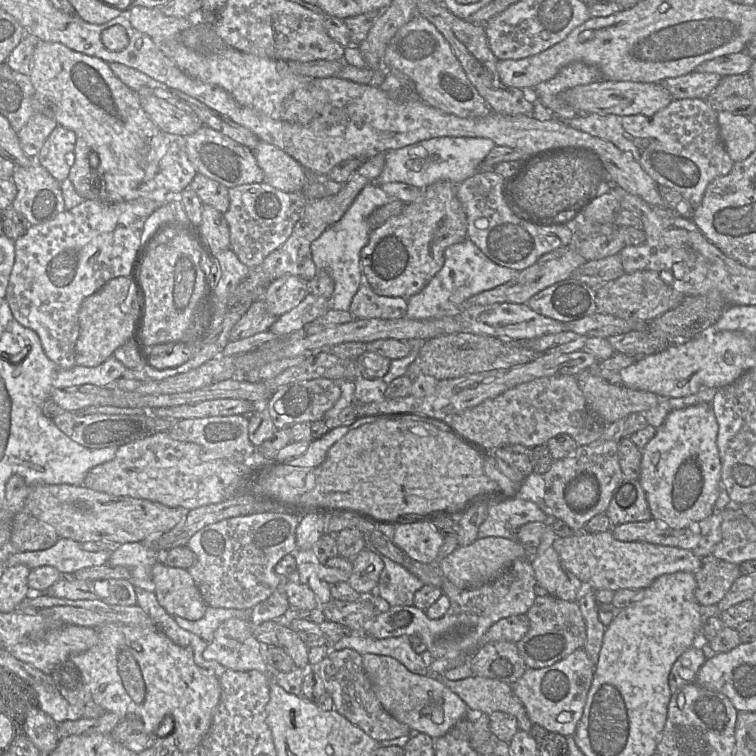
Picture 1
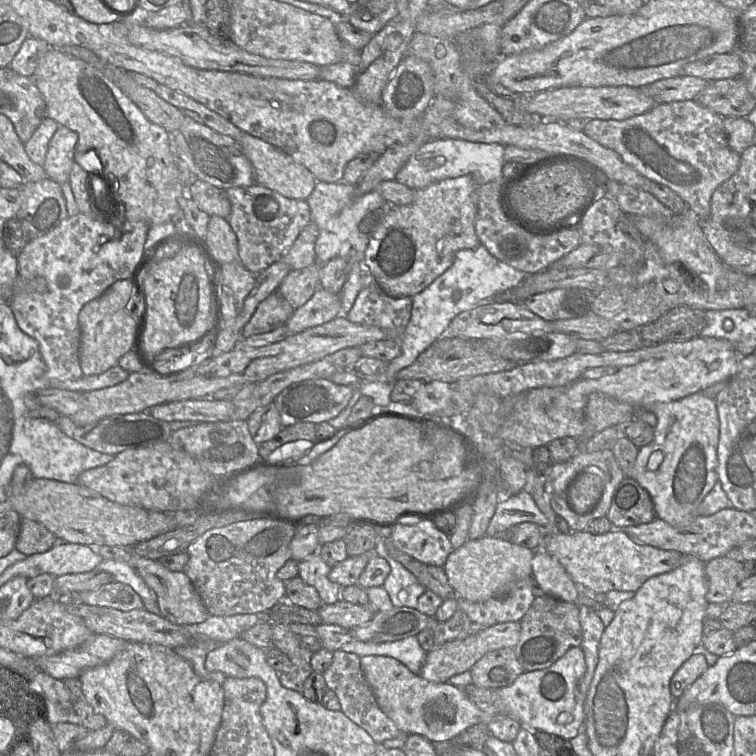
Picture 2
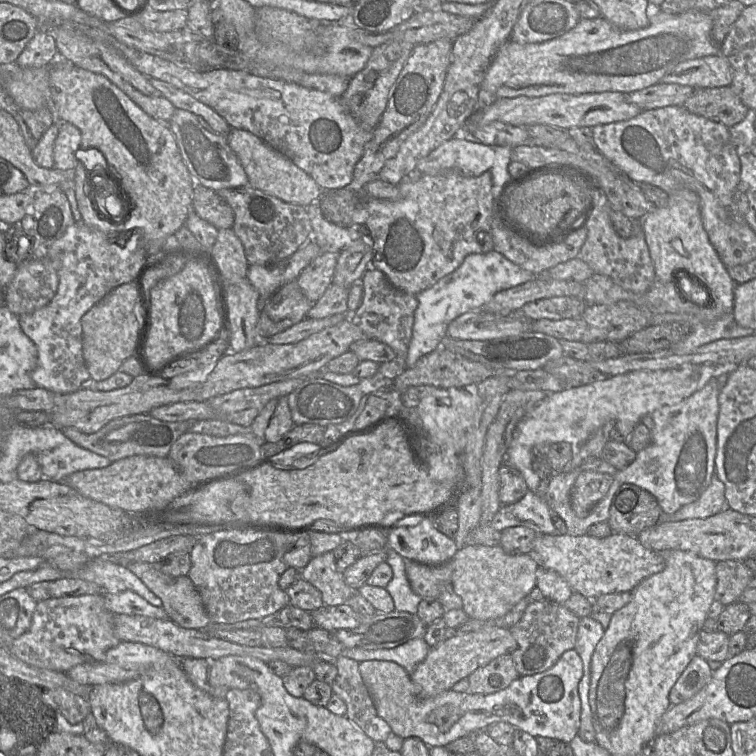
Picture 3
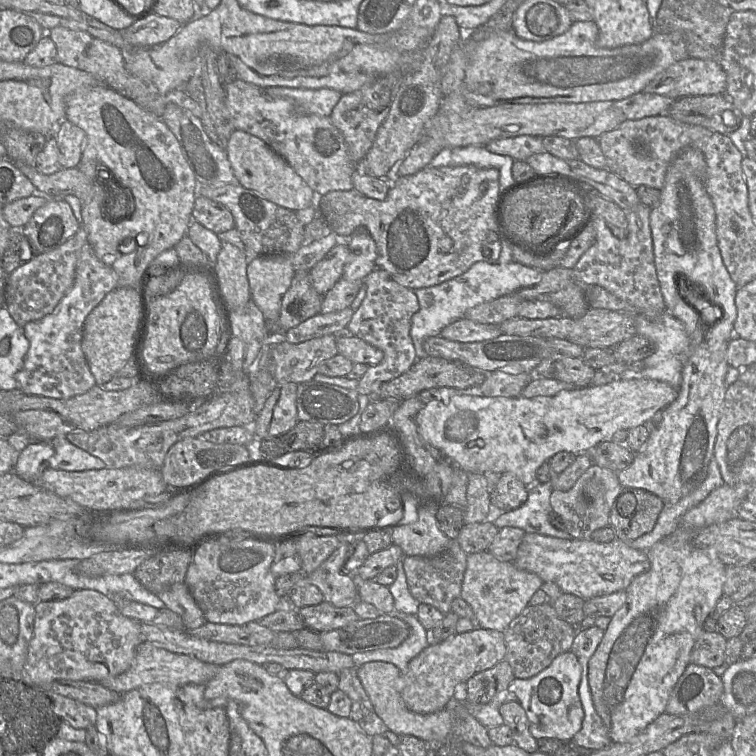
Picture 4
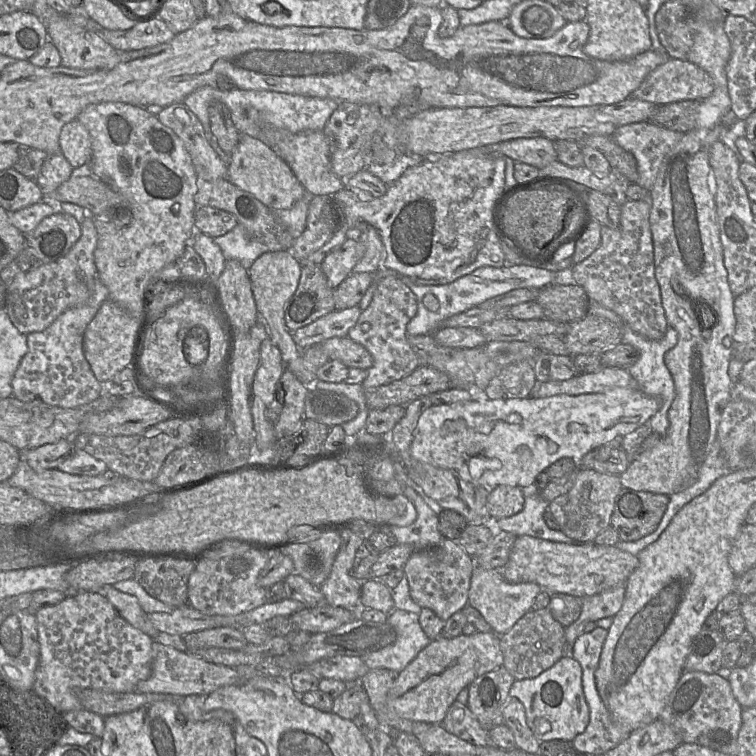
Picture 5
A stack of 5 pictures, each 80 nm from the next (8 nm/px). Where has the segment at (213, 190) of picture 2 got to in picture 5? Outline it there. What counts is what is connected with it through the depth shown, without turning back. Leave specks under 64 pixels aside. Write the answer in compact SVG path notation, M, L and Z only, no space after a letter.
M197 206L194 211L194 230L212 238L222 236L237 225L235 216L210 206Z

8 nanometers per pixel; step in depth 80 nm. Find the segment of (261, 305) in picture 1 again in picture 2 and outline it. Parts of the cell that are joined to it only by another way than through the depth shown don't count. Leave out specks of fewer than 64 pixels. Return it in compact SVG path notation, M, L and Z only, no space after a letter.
M277 291L271 293L257 306L250 320L244 325L241 337L270 332L285 325L294 310Z

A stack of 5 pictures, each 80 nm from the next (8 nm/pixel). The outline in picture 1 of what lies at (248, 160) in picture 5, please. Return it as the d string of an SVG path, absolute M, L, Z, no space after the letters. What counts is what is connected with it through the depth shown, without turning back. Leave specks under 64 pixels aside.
M263 141L253 152L264 173L264 182L287 193L304 191L307 184L306 170L293 157Z

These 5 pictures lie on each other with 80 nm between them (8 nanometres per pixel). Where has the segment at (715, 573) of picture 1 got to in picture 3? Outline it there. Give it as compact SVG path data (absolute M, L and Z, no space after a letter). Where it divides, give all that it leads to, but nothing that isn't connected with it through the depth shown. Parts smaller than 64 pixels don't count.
M738 560L716 562L716 577L714 600L724 606L740 601L743 591L753 578L743 561Z

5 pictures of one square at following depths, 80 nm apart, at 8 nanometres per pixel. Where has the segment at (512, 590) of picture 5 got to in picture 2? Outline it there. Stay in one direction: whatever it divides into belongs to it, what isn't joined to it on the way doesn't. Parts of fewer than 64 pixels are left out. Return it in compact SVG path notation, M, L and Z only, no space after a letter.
M483 536L468 540L447 558L443 569L456 596L479 602L506 595L513 585L532 575L534 551L505 539Z

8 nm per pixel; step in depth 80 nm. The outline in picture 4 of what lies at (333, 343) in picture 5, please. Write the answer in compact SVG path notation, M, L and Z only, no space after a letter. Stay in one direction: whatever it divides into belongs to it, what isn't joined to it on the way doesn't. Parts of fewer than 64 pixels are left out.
M348 333L337 336L336 346L338 354L349 359L353 364L375 366L384 358L382 350Z

